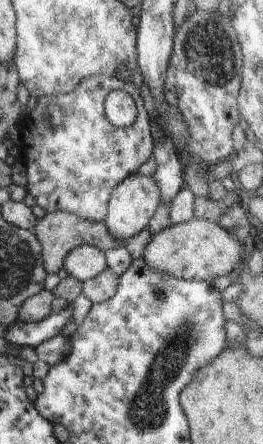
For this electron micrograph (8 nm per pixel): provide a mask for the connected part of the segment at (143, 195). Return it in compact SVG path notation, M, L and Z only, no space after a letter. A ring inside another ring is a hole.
M134 173L127 176L112 191L107 204L107 215L103 222L112 236L128 242L132 236L149 227L149 222L161 202L162 194L160 194L160 188L158 188L153 176Z

